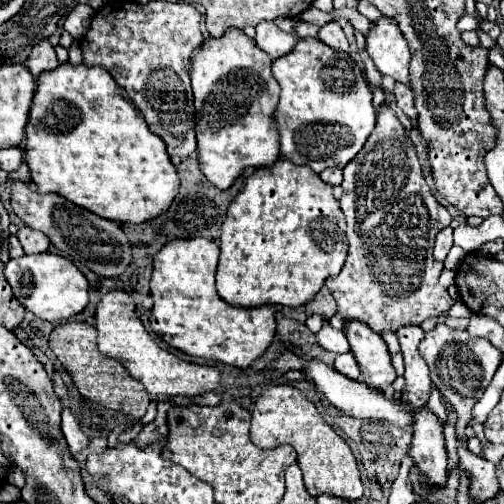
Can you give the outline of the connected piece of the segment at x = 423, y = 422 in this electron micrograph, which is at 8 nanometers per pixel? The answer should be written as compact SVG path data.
M429 407L419 409L415 415L411 457L421 473L419 483L445 485L449 465L447 465L443 425Z

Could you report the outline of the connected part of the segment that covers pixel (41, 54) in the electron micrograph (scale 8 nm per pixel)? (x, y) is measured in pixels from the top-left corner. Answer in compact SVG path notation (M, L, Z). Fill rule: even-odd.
M43 39L41 43L37 43L31 49L31 55L29 55L29 59L25 63L27 63L27 69L33 73L33 77L37 77L43 71L55 69L59 65L59 61L55 57L55 49L53 49L49 39Z

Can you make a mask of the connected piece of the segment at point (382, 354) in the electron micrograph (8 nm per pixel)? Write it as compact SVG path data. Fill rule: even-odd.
M349 321L349 325L345 327L345 335L349 339L351 353L359 363L361 379L371 383L371 387L389 387L395 381L397 373L391 365L387 345L381 335L373 333L367 325L355 321Z

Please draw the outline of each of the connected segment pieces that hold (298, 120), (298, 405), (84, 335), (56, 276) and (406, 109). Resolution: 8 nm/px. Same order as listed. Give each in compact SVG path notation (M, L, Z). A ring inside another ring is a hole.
M299 39L297 45L283 57L273 61L273 77L281 87L281 99L273 113L275 127L279 131L281 155L299 165L309 165L315 173L327 167L345 167L363 147L365 139L375 129L377 111L373 107L371 89L363 77L361 67L341 51L331 49L319 39Z
M275 385L261 393L255 403L251 419L251 441L261 449L273 449L289 443L297 451L297 465L303 471L303 481L313 497L323 493L341 499L359 499L363 495L363 483L359 477L357 461L349 445L323 421L315 405L291 385Z
M67 321L67 323L57 325L51 331L49 347L55 353L55 357L65 365L65 369L73 377L79 393L85 399L103 403L107 409L123 411L123 413L131 415L133 419L141 419L147 411L149 401L151 401L149 393L137 379L133 379L127 373L127 369L119 361L101 355L95 339L97 339L97 329L93 325L83 323L83 321Z
M37 253L11 259L5 265L5 279L13 289L13 295L23 307L27 307L35 317L45 321L65 321L81 313L89 303L89 283L85 275L63 255L57 253Z
M397 83L395 85L395 99L397 99L397 105L399 109L411 119L411 121L417 121L417 109L413 107L413 101L415 101L415 95L413 95L413 89L409 85L403 85L403 83Z

